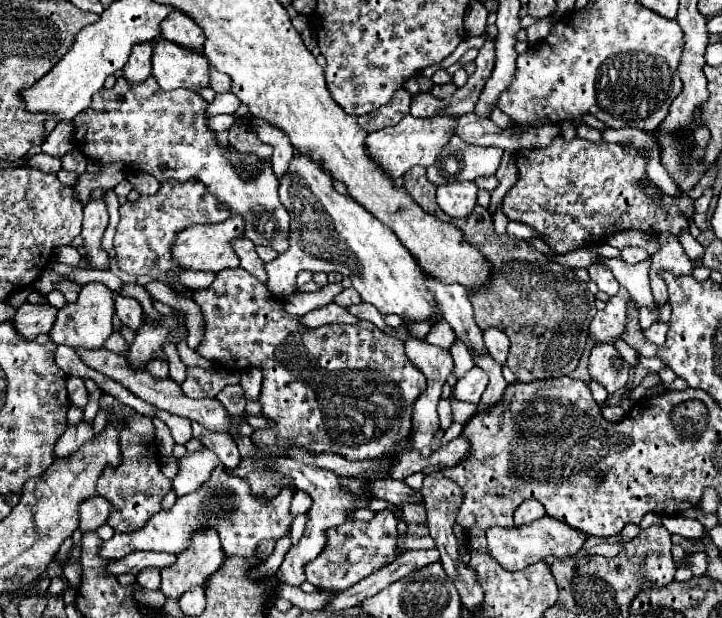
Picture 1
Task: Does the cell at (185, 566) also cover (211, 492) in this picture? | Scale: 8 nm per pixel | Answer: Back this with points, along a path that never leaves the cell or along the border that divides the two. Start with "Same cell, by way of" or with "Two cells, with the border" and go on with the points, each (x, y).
Two cells, with the border (176, 555), (179, 552), (184, 552), (189, 547), (191, 538), (196, 531), (206, 527), (216, 528), (216, 533), (219, 535), (222, 545)

